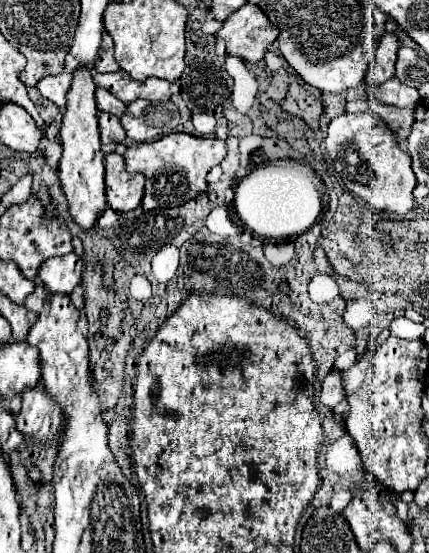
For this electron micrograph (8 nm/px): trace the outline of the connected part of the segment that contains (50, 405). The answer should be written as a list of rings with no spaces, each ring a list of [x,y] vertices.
[[[38,382],[34,388],[22,392],[22,410],[16,418],[18,430],[24,434],[26,442],[46,442],[56,438],[62,426],[62,408],[46,392],[44,384]]]

